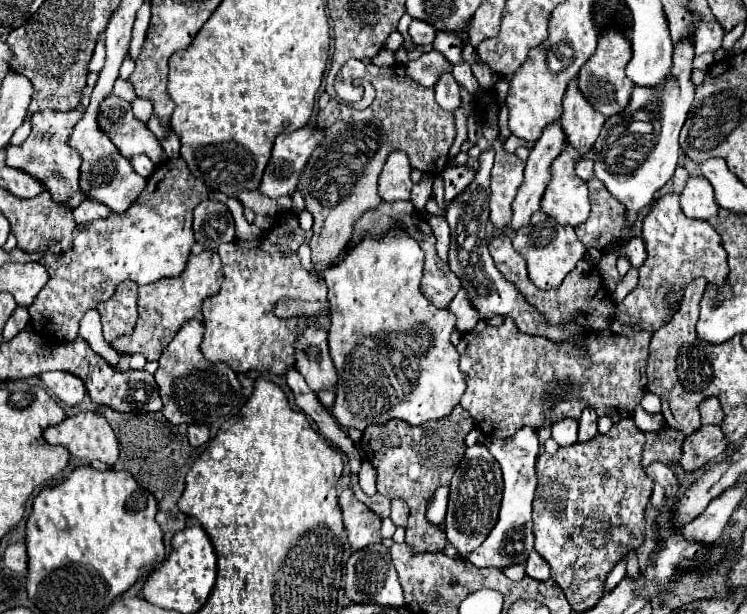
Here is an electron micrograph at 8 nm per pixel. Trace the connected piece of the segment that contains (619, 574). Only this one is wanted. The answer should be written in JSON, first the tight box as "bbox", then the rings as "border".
{"bbox":[605,558,627,590],"border":[[[627,558],[621,560],[621,562],[609,572],[609,576],[607,576],[607,580],[605,580],[605,590],[611,590],[611,586],[617,586],[617,584],[623,580],[623,576],[625,576],[625,562],[627,562]]]}

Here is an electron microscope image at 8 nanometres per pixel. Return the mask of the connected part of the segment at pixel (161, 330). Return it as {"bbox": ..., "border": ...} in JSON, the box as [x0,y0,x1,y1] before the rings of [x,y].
{"bbox":[113,252,225,360],"border":[[[201,252],[195,256],[195,260],[189,260],[189,264],[181,276],[161,278],[153,284],[139,286],[137,330],[133,332],[133,338],[119,338],[119,342],[113,342],[113,346],[127,354],[141,352],[147,360],[157,360],[187,320],[201,318],[203,300],[207,296],[217,294],[221,290],[223,280],[225,280],[225,274],[223,274],[223,264],[219,260],[219,254]]]}

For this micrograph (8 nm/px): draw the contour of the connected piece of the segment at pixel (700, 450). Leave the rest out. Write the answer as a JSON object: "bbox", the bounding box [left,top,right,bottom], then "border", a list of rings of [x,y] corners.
{"bbox":[681,426,729,472],"border":[[[701,426],[683,444],[681,466],[687,472],[699,470],[709,460],[717,458],[727,446],[729,446],[729,442],[723,438],[723,432],[719,426]]]}

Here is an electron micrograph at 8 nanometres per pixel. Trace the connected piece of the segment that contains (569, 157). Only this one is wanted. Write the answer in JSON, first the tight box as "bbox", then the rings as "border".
{"bbox":[541,144,591,226],"border":[[[567,144],[551,166],[553,178],[541,202],[541,208],[549,216],[571,226],[579,226],[581,222],[585,222],[591,212],[589,186],[575,174],[575,164],[579,160],[583,160],[581,152]]]}

